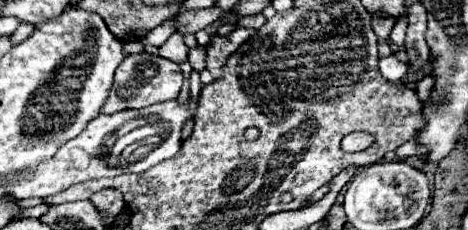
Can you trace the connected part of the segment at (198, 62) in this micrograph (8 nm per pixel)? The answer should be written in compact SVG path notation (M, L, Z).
M194 47L190 51L188 63L192 65L192 71L202 71L206 65L206 47Z

